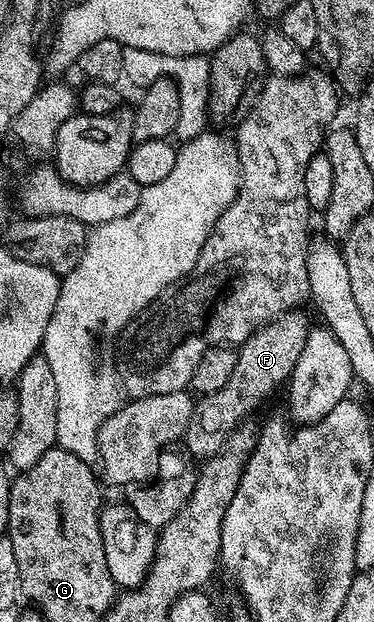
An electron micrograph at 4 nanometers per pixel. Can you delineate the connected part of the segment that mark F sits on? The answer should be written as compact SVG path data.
M297 310L269 321L240 345L235 374L231 374L227 386L213 396L200 397L193 405L191 422L183 437L184 447L190 457L204 462L214 456L229 440L229 435L270 396L273 388L280 384L282 387L288 381L306 345L310 327L311 322L308 322L302 311Z

